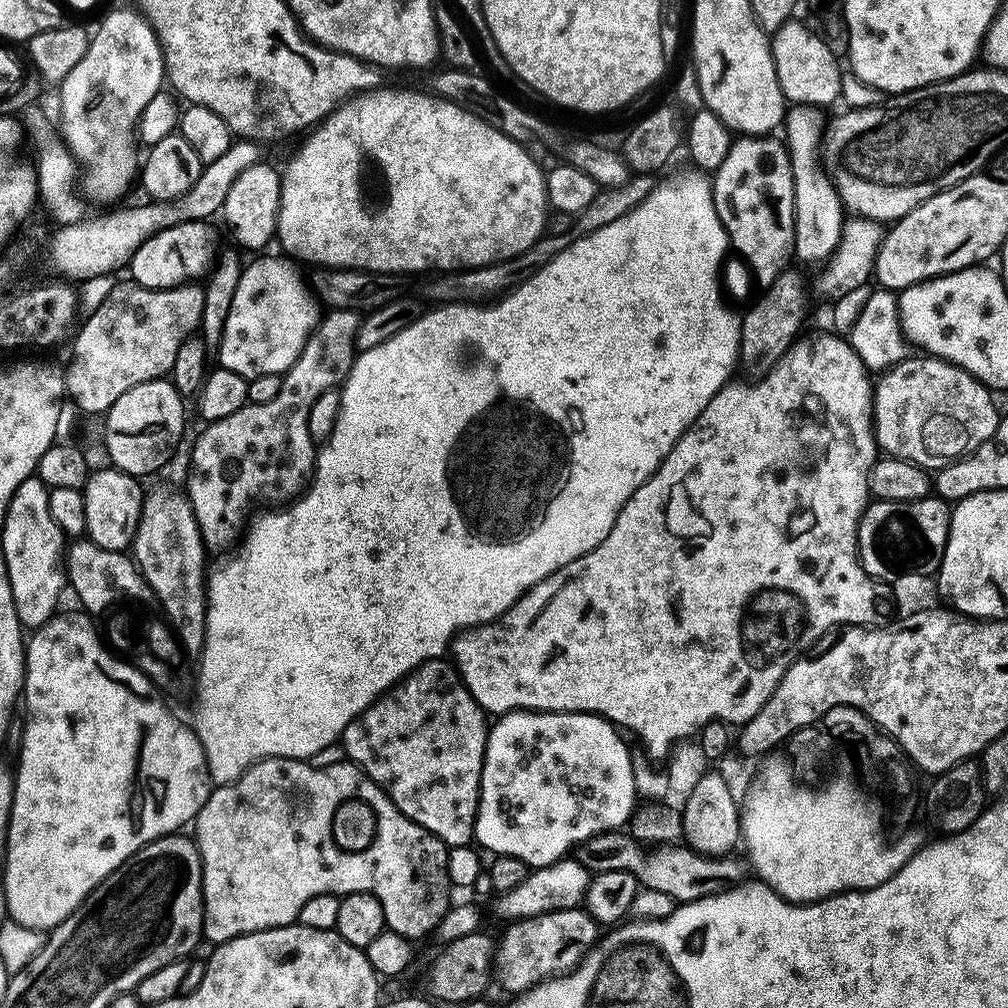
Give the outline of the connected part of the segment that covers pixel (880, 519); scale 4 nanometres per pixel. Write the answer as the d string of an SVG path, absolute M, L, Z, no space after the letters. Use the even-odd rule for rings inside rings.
M939 498L873 499L860 515L860 526L856 529L860 565L880 582L893 582L906 574L932 576L939 573L948 541L949 519L949 505Z

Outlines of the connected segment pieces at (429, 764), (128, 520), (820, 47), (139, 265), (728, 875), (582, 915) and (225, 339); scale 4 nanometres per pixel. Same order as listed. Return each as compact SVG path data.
M437 658L428 660L425 664L420 664L413 672L409 672L400 683L389 688L383 696L379 696L372 705L364 711L364 715L354 718L350 726L346 726L342 737L342 747L346 753L347 759L361 768L379 788L384 789L388 796L398 806L406 818L410 818L418 826L422 826L428 832L433 832L443 844L447 844L449 849L463 848L471 845L474 840L476 830L476 807L480 801L480 779L482 778L482 766L484 765L484 748L488 744L489 721L486 719L486 713L480 707L480 703L473 698L468 689L464 687L464 682L460 678L460 673L451 663L447 664L447 659Z
M115 466L107 467L101 472L93 471L82 489L86 504L86 536L98 547L124 552L136 536L145 489L140 488L141 481L129 472L121 472Z
M793 18L771 33L772 57L778 74L780 89L785 101L797 104L825 106L841 99L842 70L832 53L833 45L818 38L808 29L807 23Z
M192 220L172 225L153 234L148 240L143 241L131 256L131 279L147 288L175 288L177 284L187 284L203 277L209 271L210 259L214 254L208 245L208 226L207 223Z
M617 830L593 837L587 843L588 853L582 856L582 862L593 873L622 870L636 876L643 887L650 890L662 890L669 901L676 900L680 904L689 904L692 900L700 900L704 896L714 896L718 892L742 885L749 879L750 864L747 859L739 860L736 854L722 856L706 856L687 846L681 848L653 847L647 856L645 850L632 836Z
M583 907L570 910L547 912L531 920L519 920L511 923L504 932L504 937L498 940L498 984L513 994L523 994L529 988L543 984L545 980L563 976L584 961L584 957L596 947L598 943L598 925L596 919Z
M264 256L241 271L238 290L234 290L234 302L230 302L230 314L226 314L224 329L220 334L219 367L245 378L262 374L283 374L298 358L308 335L316 329L321 316L322 312L316 309L315 298L306 292L295 270L282 260Z

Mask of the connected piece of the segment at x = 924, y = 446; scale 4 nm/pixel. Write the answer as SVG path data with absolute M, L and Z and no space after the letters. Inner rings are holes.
M905 358L887 369L880 381L875 381L870 415L874 421L877 445L883 451L885 448L889 457L911 460L925 470L939 470L945 464L959 460L961 456L982 446L982 442L994 434L998 411L996 412L996 404L992 401L993 393L969 372L946 360L923 359Z

